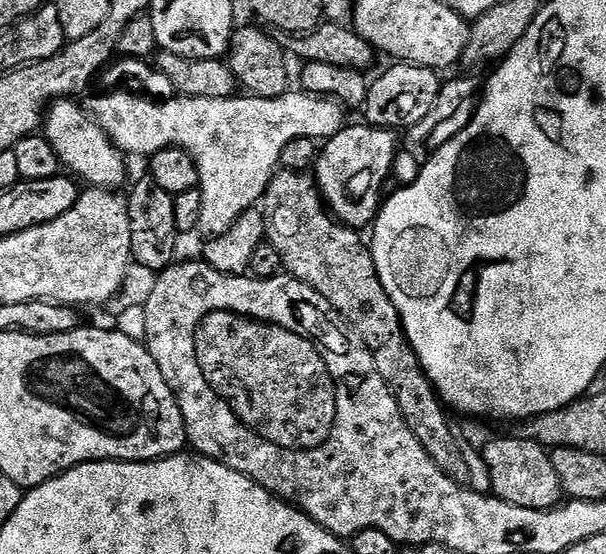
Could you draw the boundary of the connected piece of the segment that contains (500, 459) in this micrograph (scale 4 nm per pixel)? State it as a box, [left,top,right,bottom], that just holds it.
[484,440,562,511]

